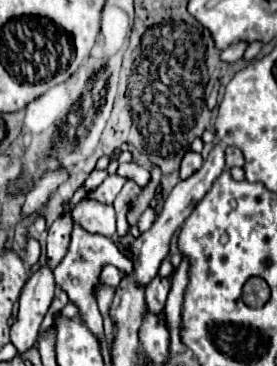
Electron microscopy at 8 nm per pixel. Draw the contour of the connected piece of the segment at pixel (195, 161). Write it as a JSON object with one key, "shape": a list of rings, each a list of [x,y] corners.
{"shape":[[[188,152],[188,154],[184,156],[182,166],[180,166],[180,178],[182,178],[182,180],[190,178],[194,172],[200,170],[200,166],[202,166],[202,156],[200,156],[200,154],[194,154],[194,152]]]}

